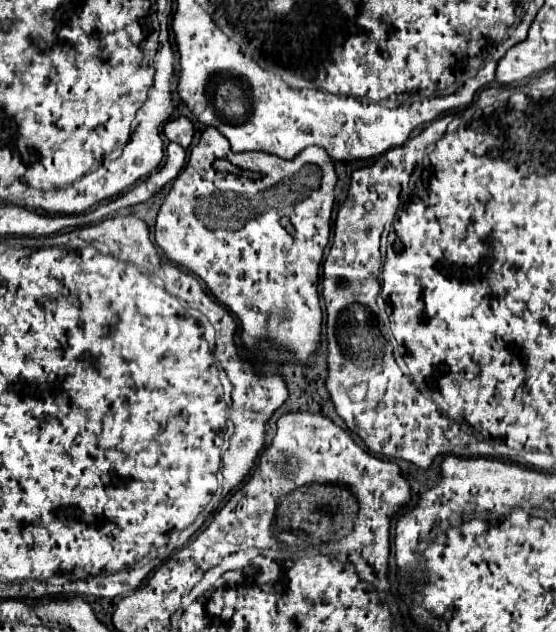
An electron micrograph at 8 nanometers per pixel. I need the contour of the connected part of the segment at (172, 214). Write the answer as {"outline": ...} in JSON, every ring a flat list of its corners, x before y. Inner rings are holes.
{"outline":[[206,127,200,143,192,147,188,165,180,171,160,207,156,243,170,261,198,275,208,291,236,315,246,347,262,343,286,345,302,363,308,363,320,341,318,269,330,235,334,185,336,171,324,149,304,149,292,161,268,153,232,153,222,133],[218,159,232,163,232,169,216,169,214,161]]}

